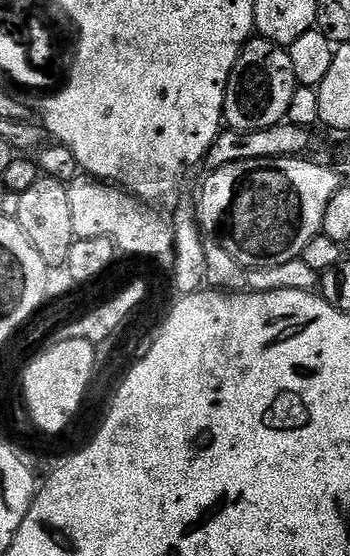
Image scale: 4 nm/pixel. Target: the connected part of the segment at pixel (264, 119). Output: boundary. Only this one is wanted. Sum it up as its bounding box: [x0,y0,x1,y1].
[224,36,296,130]

